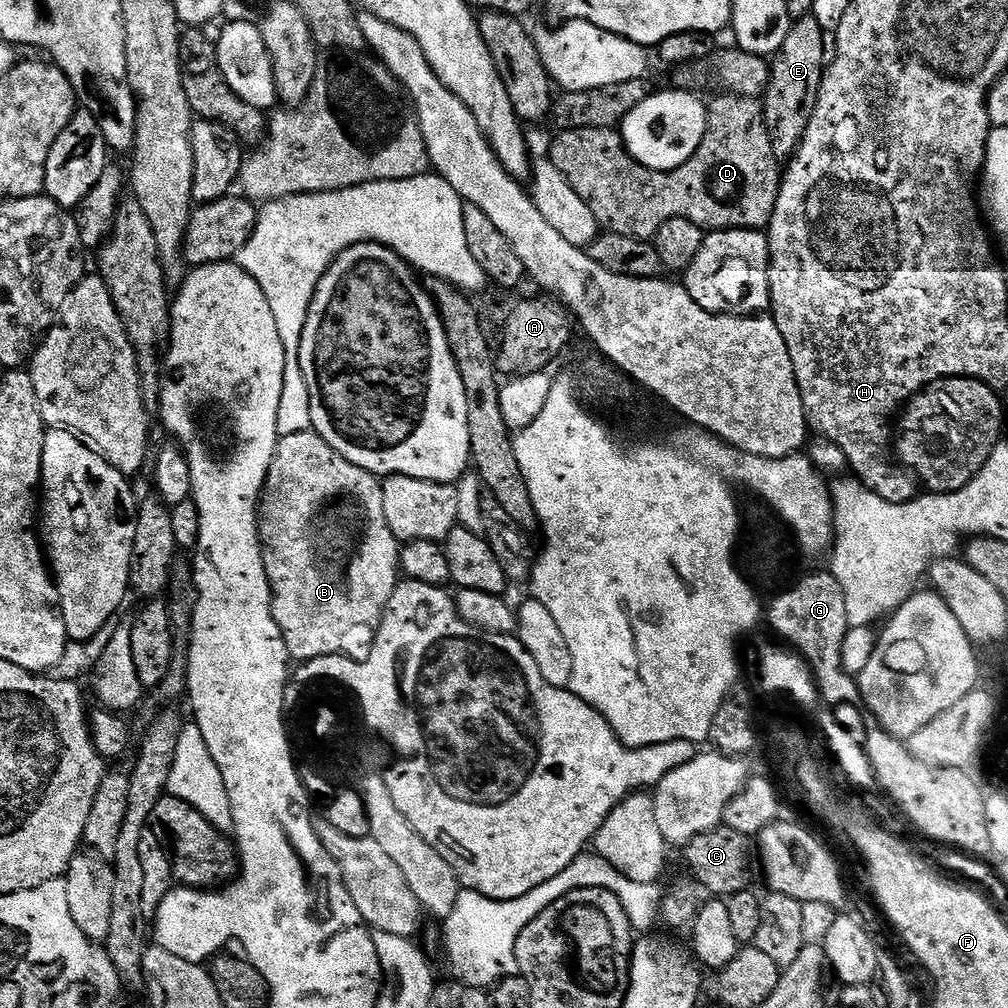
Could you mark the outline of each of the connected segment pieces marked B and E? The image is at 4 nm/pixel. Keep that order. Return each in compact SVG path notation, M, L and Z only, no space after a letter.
M303 432L302 434L290 434L281 436L274 458L270 462L270 474L266 474L264 493L260 495L260 507L258 519L260 522L260 545L264 551L264 565L266 566L266 578L272 587L272 613L274 622L278 622L278 630L286 642L286 650L293 661L303 662L322 658L323 656L335 656L345 651L344 643L351 638L359 628L371 629L379 625L384 611L388 609L390 598L394 594L396 585L401 583L400 570L401 541L390 530L386 522L386 510L382 507L383 483L377 477L371 476L362 466L354 466L334 446L330 446L316 432Z
M811 16L799 17L775 56L770 60L768 89L764 91L764 121L770 134L770 146L777 161L787 162L800 149L802 138L806 134L806 126L810 126L810 118L814 114L814 106L818 102L820 87L824 81L826 56L824 60L825 29Z

